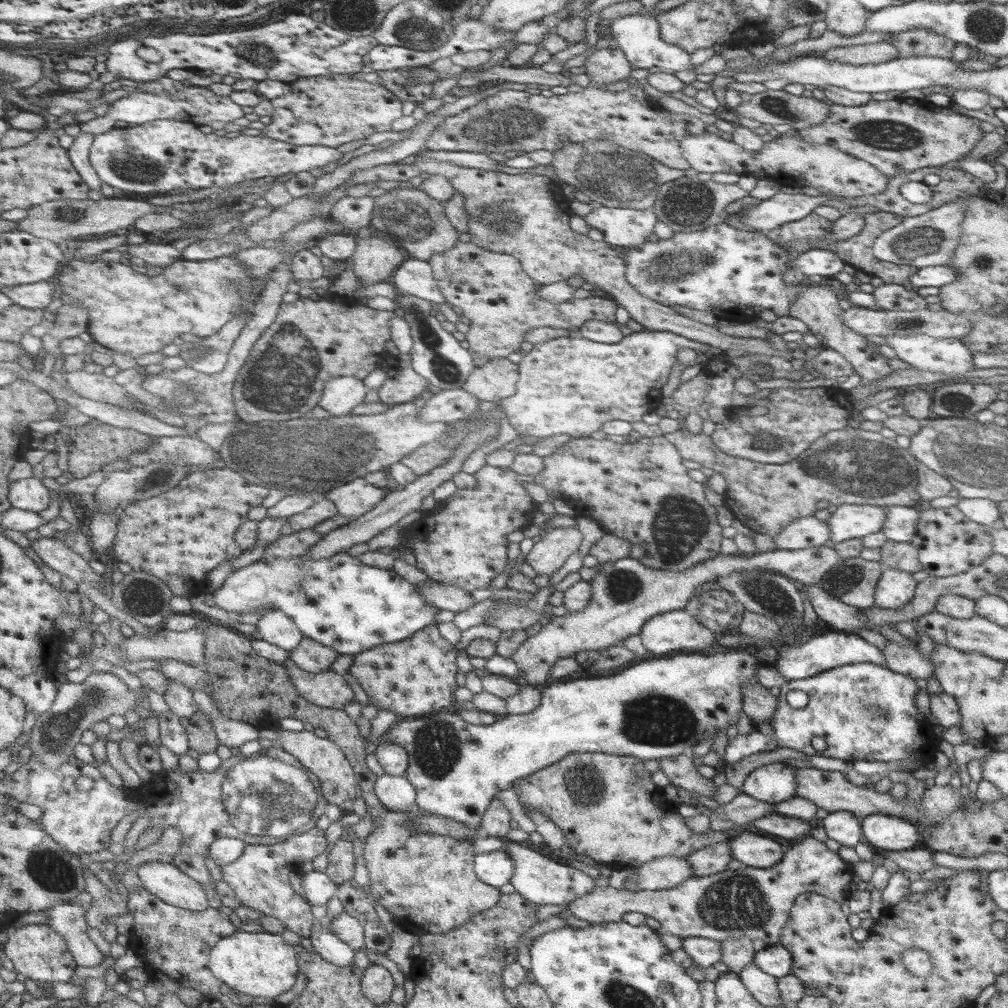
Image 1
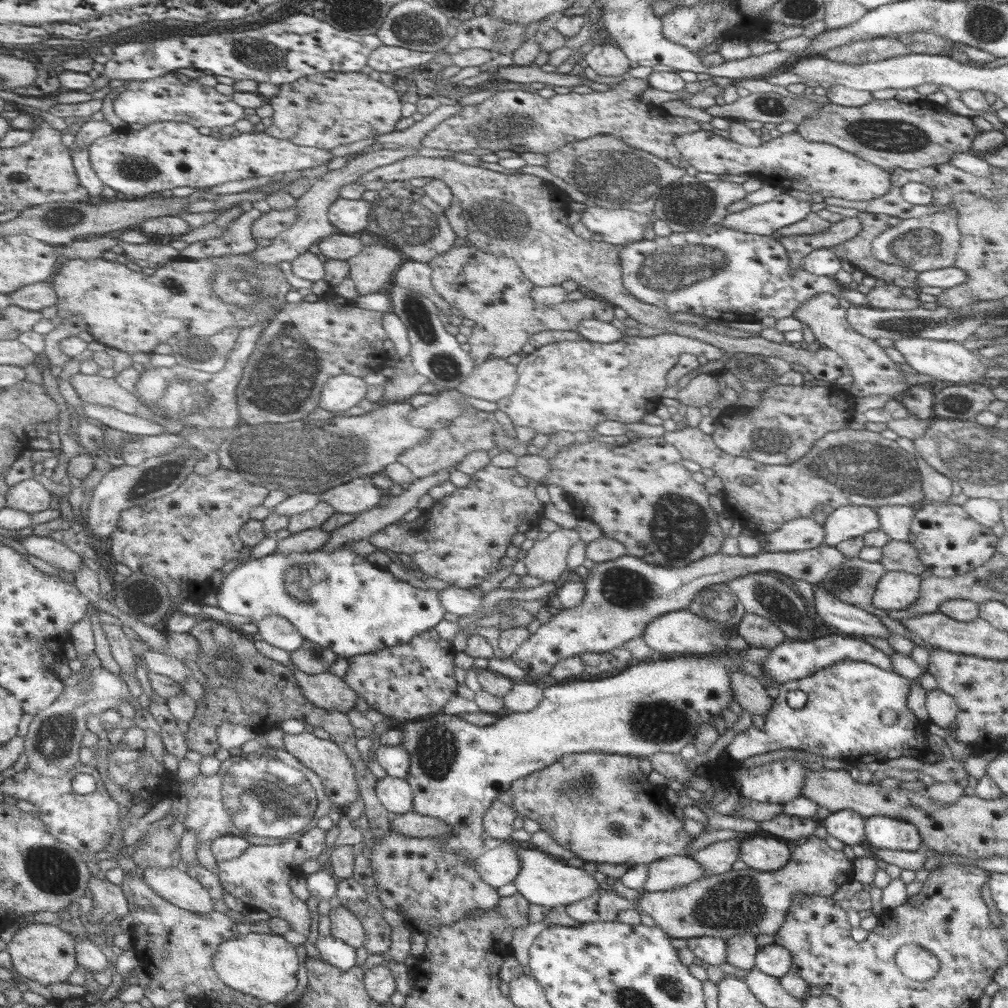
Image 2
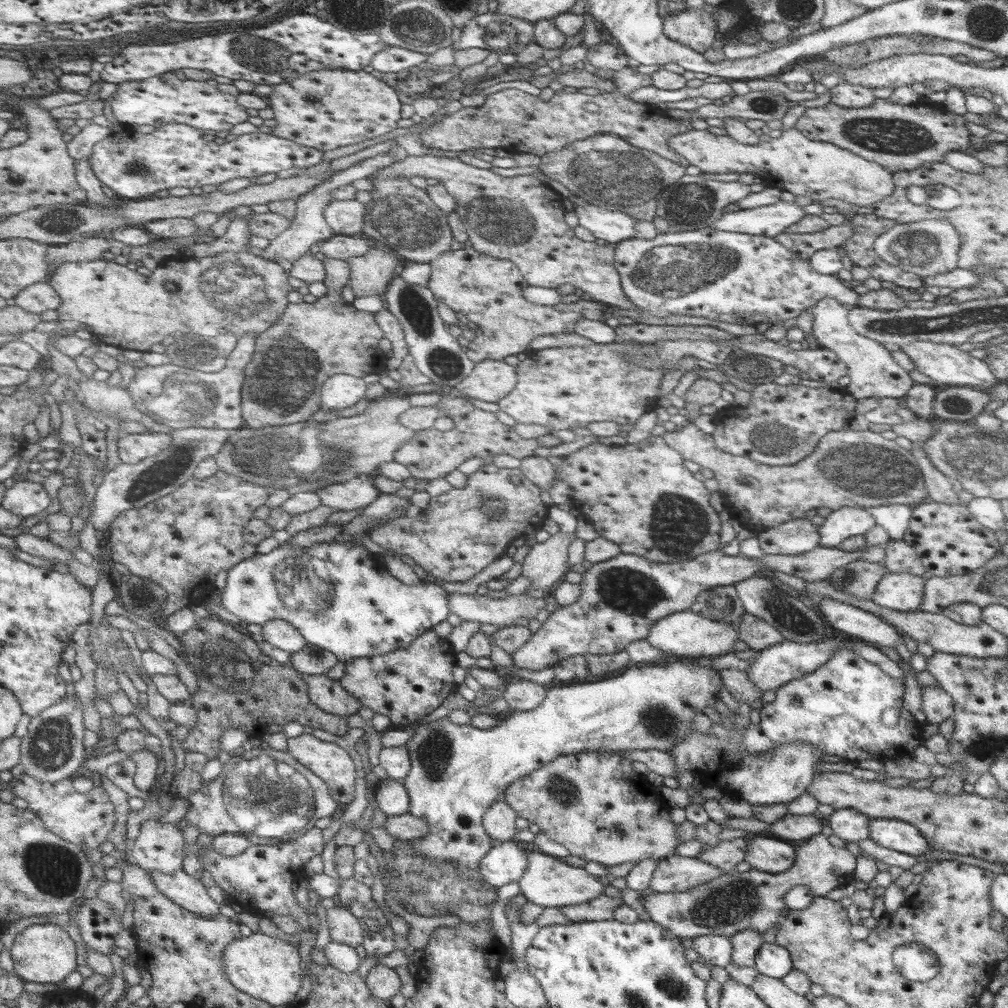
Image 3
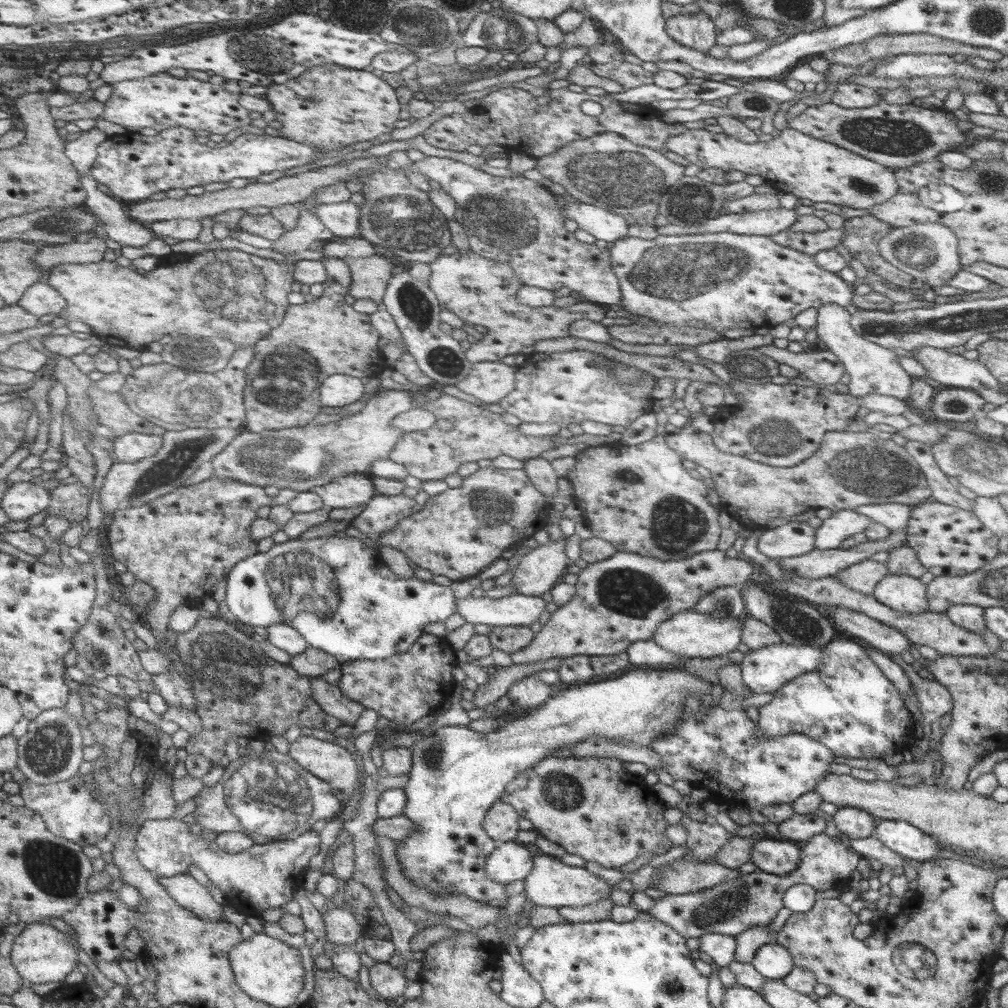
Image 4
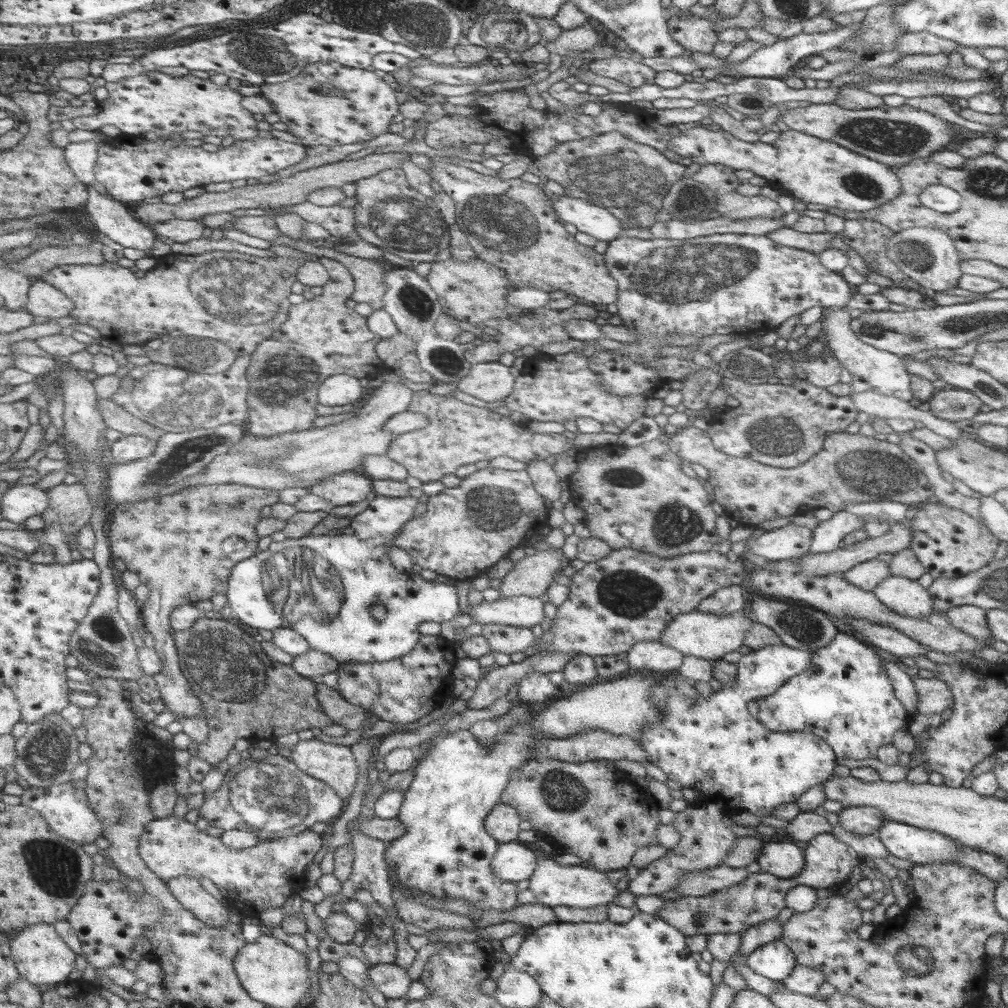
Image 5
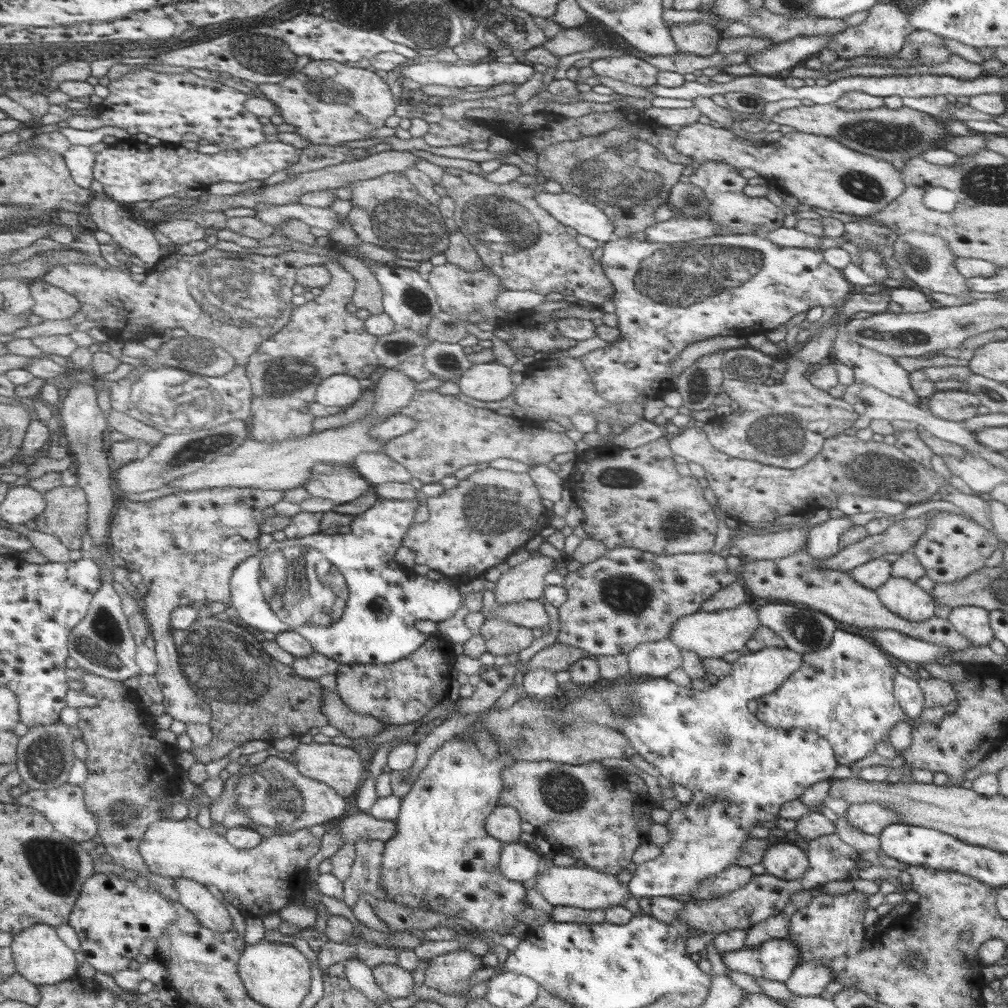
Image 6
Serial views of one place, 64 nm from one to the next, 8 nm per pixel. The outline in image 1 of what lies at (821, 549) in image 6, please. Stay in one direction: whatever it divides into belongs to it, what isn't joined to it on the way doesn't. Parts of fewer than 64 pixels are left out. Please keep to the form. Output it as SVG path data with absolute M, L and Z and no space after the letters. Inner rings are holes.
M842 504L827 521L831 530L829 544L862 539L883 530L889 513L887 507L870 504Z

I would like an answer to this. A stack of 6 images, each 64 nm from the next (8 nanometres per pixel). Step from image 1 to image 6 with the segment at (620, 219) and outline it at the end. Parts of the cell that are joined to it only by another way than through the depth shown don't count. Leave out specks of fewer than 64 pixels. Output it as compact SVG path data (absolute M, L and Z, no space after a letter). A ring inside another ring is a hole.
M539 188L537 200L540 202L542 208L548 209L562 224L570 226L570 228L575 228L577 234L592 238L592 240L598 241L601 244L614 240L614 222L604 214L604 210L600 210L595 204L588 202L586 199L572 193L567 193L566 191L553 194Z

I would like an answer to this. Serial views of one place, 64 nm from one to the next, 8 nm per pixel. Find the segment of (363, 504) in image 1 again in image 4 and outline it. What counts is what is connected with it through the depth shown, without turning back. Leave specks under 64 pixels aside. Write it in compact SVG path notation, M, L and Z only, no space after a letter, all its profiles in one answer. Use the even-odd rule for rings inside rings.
M354 473L338 477L324 486L314 487L311 491L320 496L325 508L347 509L368 505L374 496L375 486L368 474Z

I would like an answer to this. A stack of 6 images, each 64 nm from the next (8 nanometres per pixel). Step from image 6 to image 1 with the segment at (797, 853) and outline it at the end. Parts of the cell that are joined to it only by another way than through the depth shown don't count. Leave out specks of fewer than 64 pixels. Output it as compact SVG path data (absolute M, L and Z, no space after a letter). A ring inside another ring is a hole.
M750 831L729 838L728 843L733 859L751 868L770 869L785 859L782 844L763 835L750 834Z

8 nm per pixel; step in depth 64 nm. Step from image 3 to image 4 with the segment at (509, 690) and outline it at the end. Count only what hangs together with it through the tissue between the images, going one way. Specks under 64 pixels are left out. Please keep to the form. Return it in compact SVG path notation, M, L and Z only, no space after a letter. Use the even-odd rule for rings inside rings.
M530 675L512 684L506 695L510 697L511 704L516 704L518 708L534 709L542 706L553 693L548 683Z

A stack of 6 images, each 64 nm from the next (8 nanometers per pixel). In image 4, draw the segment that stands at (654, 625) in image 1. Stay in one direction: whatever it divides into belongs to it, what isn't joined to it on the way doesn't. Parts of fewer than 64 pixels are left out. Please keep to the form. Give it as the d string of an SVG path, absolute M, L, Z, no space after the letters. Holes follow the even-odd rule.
M694 610L684 611L665 620L652 639L669 653L688 658L726 657L729 652L736 650L744 634L742 619L717 619L709 614L700 614Z

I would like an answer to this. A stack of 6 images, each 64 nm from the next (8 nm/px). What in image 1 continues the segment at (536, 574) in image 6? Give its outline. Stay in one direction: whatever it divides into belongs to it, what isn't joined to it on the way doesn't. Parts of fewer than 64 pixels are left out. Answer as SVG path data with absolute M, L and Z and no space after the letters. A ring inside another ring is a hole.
M575 527L555 528L547 531L544 538L535 540L531 551L523 556L538 576L551 577L566 562L571 554L577 552L583 535Z

